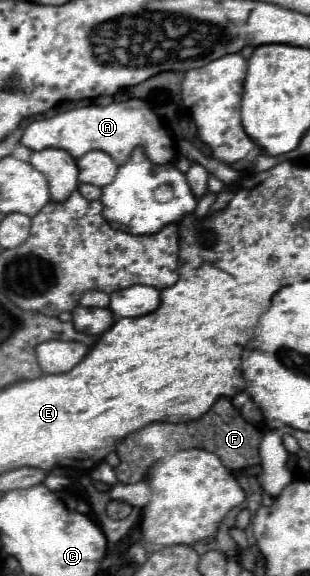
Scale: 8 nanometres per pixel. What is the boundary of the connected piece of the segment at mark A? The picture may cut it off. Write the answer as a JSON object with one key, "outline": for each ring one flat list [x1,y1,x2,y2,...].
{"outline":[[131,98,125,102,113,102,109,106,81,106,67,112,59,112,51,118,33,120,21,136,21,144,31,150,43,148,63,148,73,158,81,158,85,152,103,150,107,152,119,166,129,160,133,148,145,148,145,156,153,160,153,164,171,164,175,158,173,140,165,130,159,116,149,108,149,104,141,98]]}

